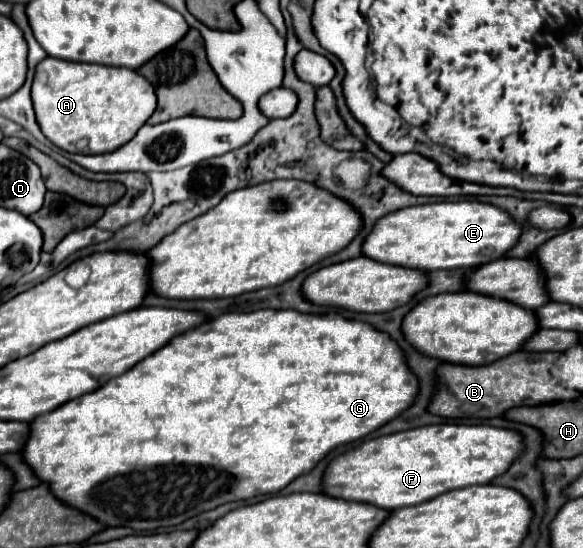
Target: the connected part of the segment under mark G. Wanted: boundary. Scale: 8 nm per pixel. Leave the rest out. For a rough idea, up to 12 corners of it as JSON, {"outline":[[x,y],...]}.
{"outline":[[225,312],[29,422],[107,528],[273,494],[411,406],[365,322]]}

